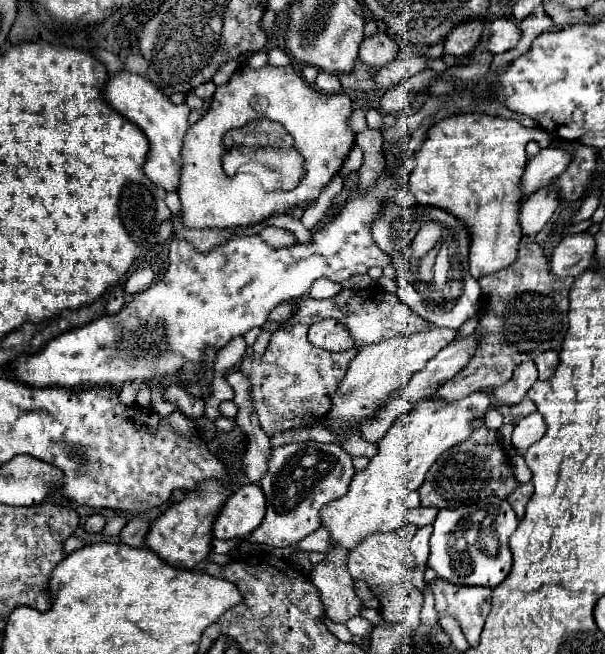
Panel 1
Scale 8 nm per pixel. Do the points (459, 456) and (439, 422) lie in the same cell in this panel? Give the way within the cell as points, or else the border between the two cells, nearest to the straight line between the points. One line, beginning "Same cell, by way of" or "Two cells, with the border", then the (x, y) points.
Two cells, with the border (426, 478), (433, 464), (447, 450), (468, 441), (472, 437), (476, 421), (482, 419)

